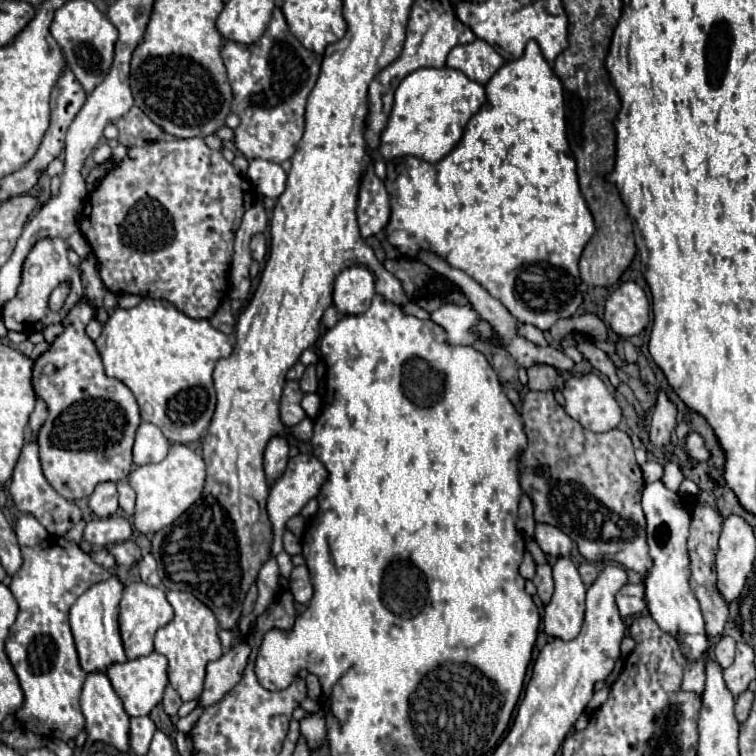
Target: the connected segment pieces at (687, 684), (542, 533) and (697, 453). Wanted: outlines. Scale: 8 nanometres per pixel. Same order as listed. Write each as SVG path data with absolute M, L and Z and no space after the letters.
M701 660L689 662L687 670L685 670L685 676L683 676L681 690L701 694L703 686L705 686L705 664L701 664Z
M537 524L537 528L535 528L535 542L551 558L569 556L569 550L571 550L571 544L573 544L569 536L565 536L559 528L549 526L549 524Z
M691 432L691 434L687 436L685 450L687 450L687 454L689 454L691 458L695 458L695 460L699 460L699 462L709 460L709 456L711 456L711 454L709 454L709 448L707 448L707 444L705 444L705 440L703 440L703 436L697 434L697 432Z

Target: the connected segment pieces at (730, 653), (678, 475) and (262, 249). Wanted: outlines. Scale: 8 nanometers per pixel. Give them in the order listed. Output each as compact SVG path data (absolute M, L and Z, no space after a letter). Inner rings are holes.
M721 636L719 642L713 648L713 654L717 658L717 662L721 664L721 668L727 668L729 664L733 664L733 656L735 656L735 640L731 636Z
M670 460L665 468L661 479L665 487L671 491L678 492L678 489L684 480L684 476L677 463Z
M255 234L253 238L251 238L251 254L253 254L253 258L257 260L257 262L263 262L263 258L265 258L265 254L267 254L267 242L265 242L265 234Z

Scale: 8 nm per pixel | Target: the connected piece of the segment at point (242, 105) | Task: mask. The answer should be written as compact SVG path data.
M275 8L265 34L257 42L243 46L229 40L221 56L233 88L231 110L241 118L239 128L235 128L235 146L249 160L263 158L275 164L289 160L303 136L305 100L317 82L321 58L289 32L281 8Z

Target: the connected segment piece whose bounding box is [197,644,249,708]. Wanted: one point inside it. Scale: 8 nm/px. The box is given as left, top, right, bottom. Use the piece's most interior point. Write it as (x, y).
(223, 674)

